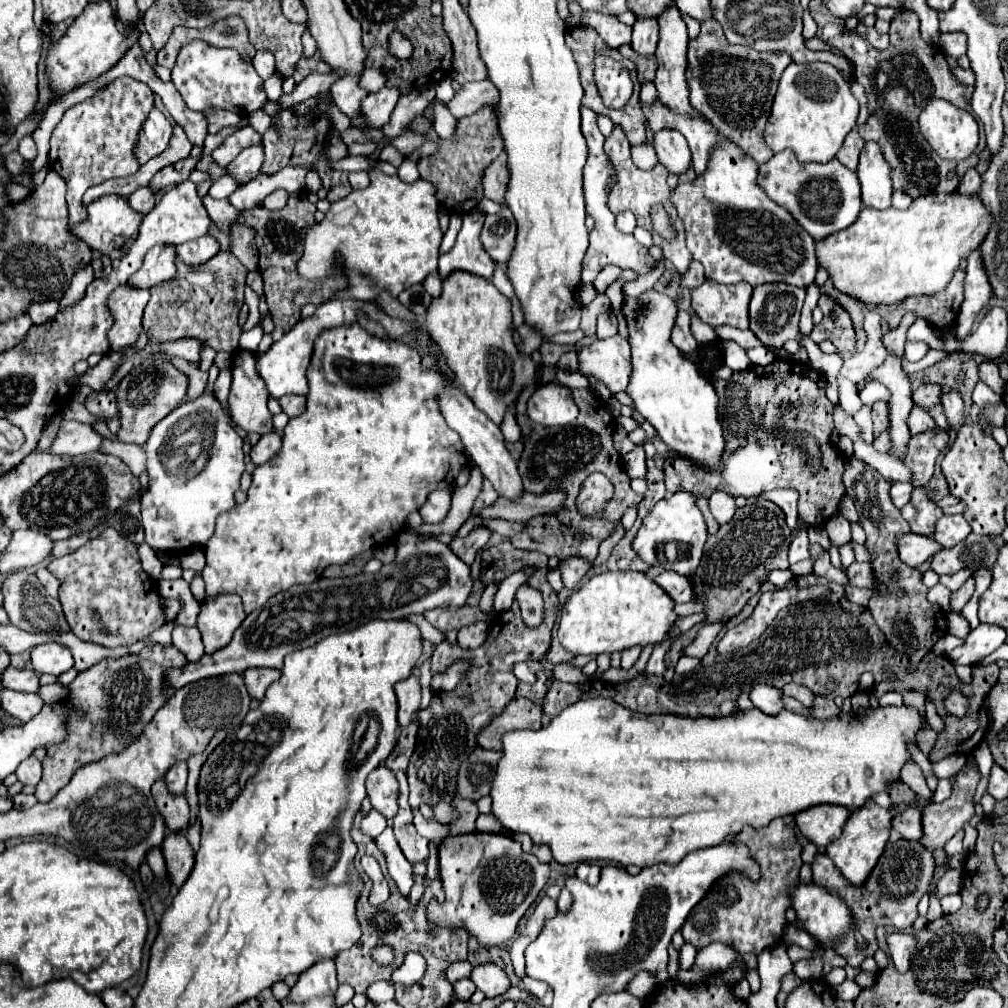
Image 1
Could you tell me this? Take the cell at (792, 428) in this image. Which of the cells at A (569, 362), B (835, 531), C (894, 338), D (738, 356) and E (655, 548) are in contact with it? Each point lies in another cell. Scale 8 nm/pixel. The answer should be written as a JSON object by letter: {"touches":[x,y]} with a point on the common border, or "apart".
{"A":"apart","B":{"touches":[830,517]},"C":"apart","D":{"touches":[744,370]},"E":{"touches":[682,490]}}

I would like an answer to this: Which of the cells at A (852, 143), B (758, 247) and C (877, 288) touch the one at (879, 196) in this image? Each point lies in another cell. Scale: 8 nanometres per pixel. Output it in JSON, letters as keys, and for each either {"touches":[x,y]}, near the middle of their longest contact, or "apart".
{"A":{"touches":[859,155]},"B":"apart","C":{"touches":[876,207]}}

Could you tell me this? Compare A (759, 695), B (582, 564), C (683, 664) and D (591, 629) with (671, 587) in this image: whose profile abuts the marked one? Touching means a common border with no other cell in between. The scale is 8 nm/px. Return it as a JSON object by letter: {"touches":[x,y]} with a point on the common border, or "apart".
{"A":"apart","B":"apart","C":"apart","D":{"touches":[664,591]}}

